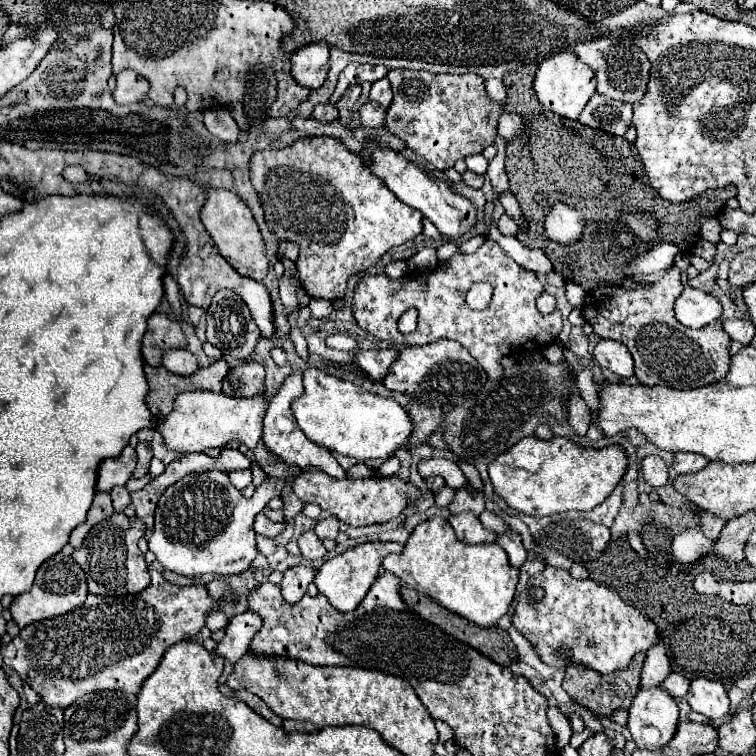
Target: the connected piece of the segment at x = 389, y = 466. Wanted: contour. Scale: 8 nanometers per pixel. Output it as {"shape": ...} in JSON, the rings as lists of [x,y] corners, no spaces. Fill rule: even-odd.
{"shape":[[[390,457],[378,468],[378,473],[383,476],[392,476],[397,474],[400,469],[400,462],[396,457]]]}

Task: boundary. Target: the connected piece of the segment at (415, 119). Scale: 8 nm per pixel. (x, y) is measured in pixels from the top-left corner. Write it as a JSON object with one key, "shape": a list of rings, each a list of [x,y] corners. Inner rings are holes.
{"shape":[[[390,70],[388,80],[394,92],[394,100],[388,108],[388,114],[384,118],[382,128],[400,138],[408,150],[416,152],[426,162],[432,162],[432,166],[440,172],[454,166],[458,158],[464,158],[468,154],[478,154],[486,146],[494,142],[496,136],[496,124],[502,112],[502,106],[492,102],[484,92],[484,80],[476,74],[431,74],[426,71]]]}

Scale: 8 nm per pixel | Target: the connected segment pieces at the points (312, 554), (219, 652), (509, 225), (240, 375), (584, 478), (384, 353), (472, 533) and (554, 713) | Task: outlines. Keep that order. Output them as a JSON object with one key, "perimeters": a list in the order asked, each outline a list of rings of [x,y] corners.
{"perimeters":[[[[310,530],[298,538],[298,548],[306,560],[320,560],[326,554],[324,544],[318,540],[314,530]]],[[[250,610],[234,616],[226,626],[226,636],[216,646],[214,654],[236,664],[248,652],[248,644],[260,628],[262,628],[262,618],[258,614],[252,614]]],[[[504,212],[502,218],[498,220],[498,228],[500,228],[502,234],[508,234],[508,236],[514,236],[518,232],[518,224],[516,224],[516,220],[508,212]]],[[[238,362],[222,380],[222,394],[252,398],[264,392],[264,368],[256,362]]],[[[532,436],[514,444],[512,450],[496,456],[496,460],[488,466],[488,474],[494,492],[510,508],[528,516],[550,516],[568,510],[594,510],[622,480],[626,466],[628,458],[622,446],[592,450],[580,448],[574,442],[558,436],[548,442]]],[[[388,348],[388,350],[358,350],[354,354],[354,364],[366,376],[370,376],[374,380],[382,380],[394,360],[396,360],[394,348]]],[[[456,514],[450,516],[450,524],[464,544],[492,544],[496,542],[496,534],[492,530],[482,528],[480,520],[474,514]]],[[[548,708],[548,720],[550,720],[550,726],[556,734],[556,746],[564,748],[572,736],[572,728],[570,728],[568,718],[564,714],[560,714],[558,708]]]]}

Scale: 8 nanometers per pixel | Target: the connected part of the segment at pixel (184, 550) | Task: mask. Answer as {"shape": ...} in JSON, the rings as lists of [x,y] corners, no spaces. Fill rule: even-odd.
{"shape":[[[206,472],[204,474],[204,484],[202,484],[202,474],[196,476],[186,476],[184,480],[178,480],[172,484],[160,498],[158,508],[156,508],[156,524],[154,524],[154,534],[148,540],[148,548],[154,552],[156,560],[166,568],[176,574],[194,578],[200,574],[240,574],[250,568],[252,560],[256,558],[256,532],[252,528],[254,516],[264,510],[268,500],[280,498],[286,488],[284,478],[266,478],[264,480],[264,490],[256,490],[250,500],[246,500],[240,492],[234,492],[232,496],[232,484],[228,480],[228,474],[224,472]]]}

